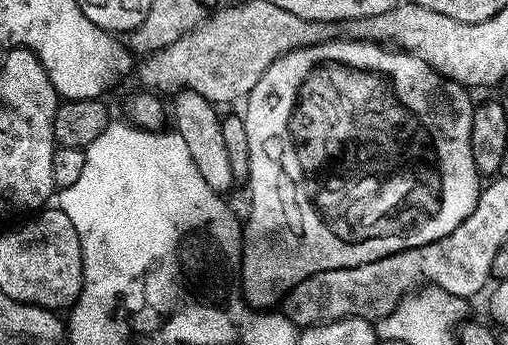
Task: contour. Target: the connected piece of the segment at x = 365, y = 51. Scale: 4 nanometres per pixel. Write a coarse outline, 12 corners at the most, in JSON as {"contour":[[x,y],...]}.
{"contour":[[413,53],[281,55],[241,116],[243,297],[473,211],[472,94]]}

